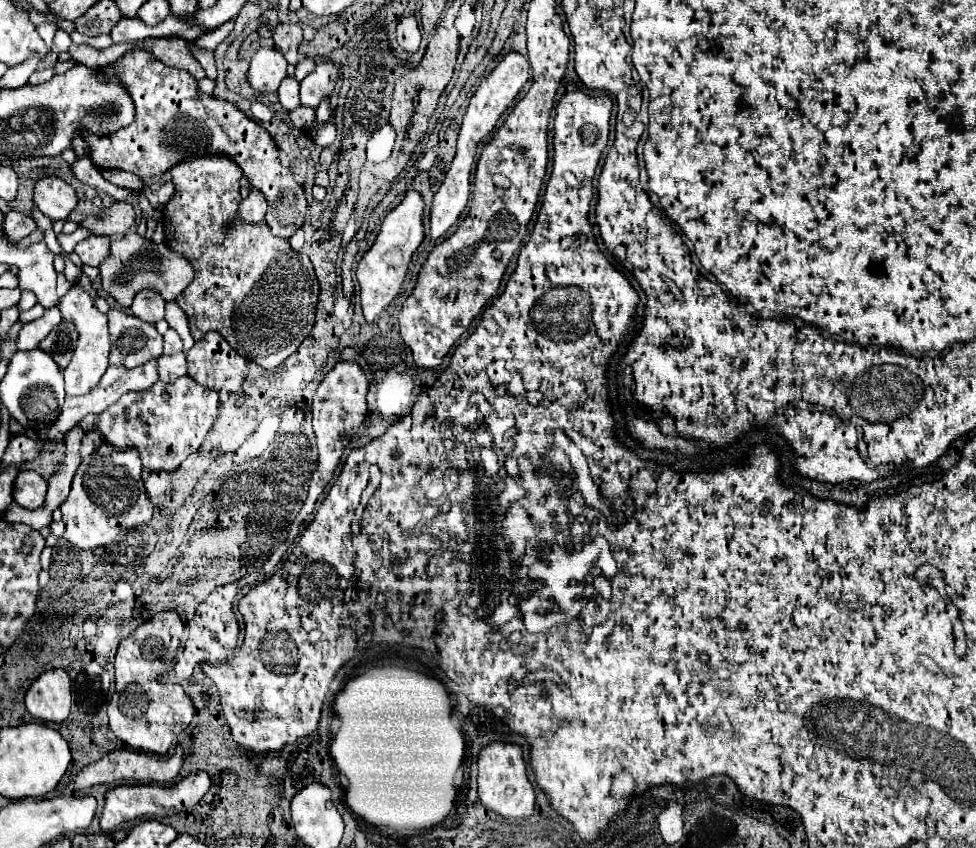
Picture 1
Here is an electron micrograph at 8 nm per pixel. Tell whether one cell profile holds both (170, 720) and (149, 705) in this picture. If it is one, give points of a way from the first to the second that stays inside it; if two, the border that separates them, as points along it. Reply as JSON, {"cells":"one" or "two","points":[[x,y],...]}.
{"cells":"one","points":[[158,716]]}

